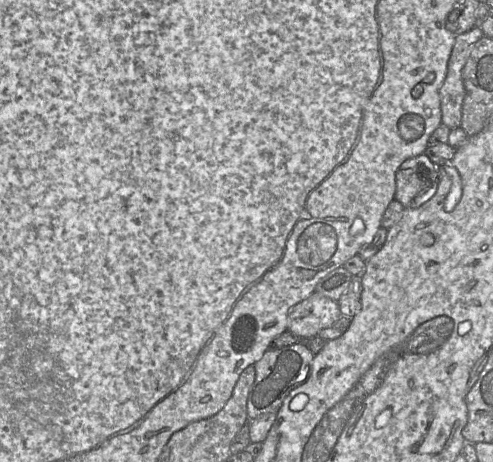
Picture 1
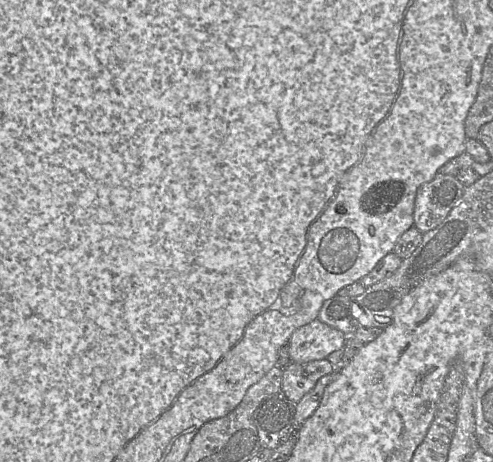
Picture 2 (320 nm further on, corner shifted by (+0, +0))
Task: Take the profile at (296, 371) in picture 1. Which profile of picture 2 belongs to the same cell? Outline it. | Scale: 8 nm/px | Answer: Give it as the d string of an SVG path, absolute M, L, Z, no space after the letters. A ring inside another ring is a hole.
M328 359L307 363L290 362L283 368L281 393L289 401L297 404L321 377L331 374L335 369Z

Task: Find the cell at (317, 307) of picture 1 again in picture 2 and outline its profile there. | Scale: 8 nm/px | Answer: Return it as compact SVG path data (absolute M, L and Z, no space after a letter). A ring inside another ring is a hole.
M317 318L292 333L288 342L291 362L307 363L327 359L329 354L344 347L346 337Z

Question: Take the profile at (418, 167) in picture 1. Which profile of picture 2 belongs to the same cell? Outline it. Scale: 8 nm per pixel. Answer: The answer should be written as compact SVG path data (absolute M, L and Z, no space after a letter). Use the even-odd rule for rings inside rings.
M437 172L430 182L417 190L413 226L422 233L436 228L459 203L464 190L465 186L456 176Z

